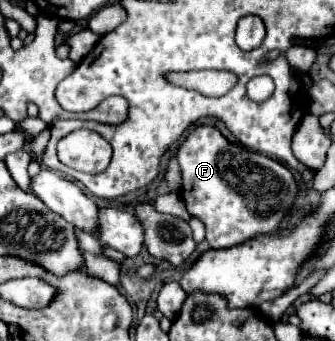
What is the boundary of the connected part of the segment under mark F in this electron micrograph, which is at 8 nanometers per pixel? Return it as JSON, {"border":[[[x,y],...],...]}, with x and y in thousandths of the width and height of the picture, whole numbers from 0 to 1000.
{"border":[[[594,367],[564,390],[528,443],[528,478],[540,496],[540,584],[564,630],[612,660],[612,701],[630,730],[678,730],[767,689],[821,683],[893,560],[869,496],[684,419],[630,367]]]}

